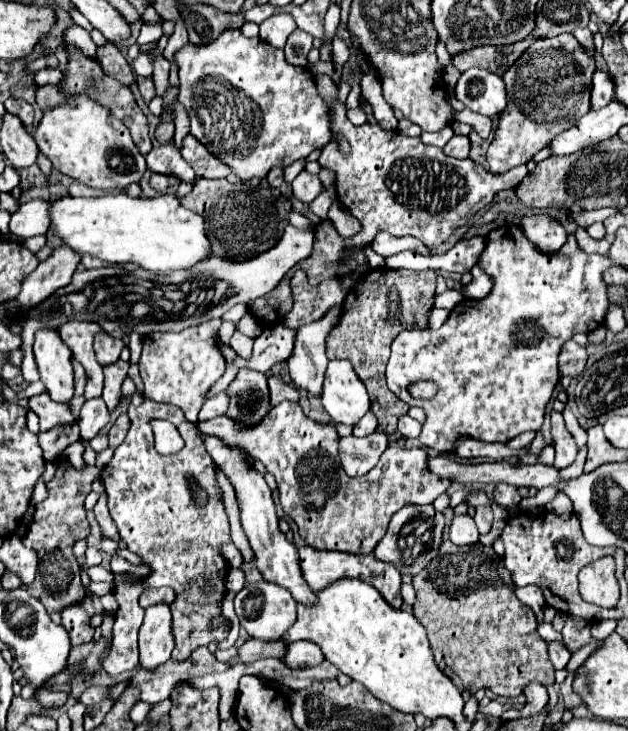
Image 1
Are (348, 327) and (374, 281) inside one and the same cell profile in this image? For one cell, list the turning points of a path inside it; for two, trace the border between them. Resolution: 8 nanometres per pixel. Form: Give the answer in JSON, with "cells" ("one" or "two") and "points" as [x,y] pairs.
{"cells":"one","points":[[360,304]]}

